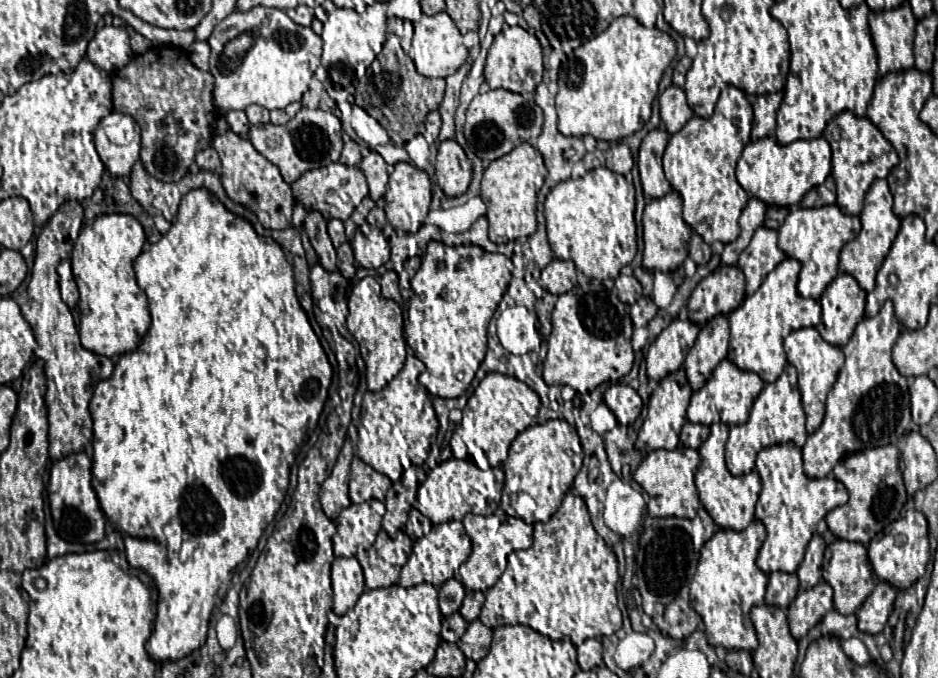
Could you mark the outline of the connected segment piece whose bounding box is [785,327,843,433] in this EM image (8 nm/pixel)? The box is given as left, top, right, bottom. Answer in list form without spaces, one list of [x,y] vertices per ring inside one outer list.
[[[809,327],[809,329],[797,329],[785,337],[785,353],[787,353],[789,365],[793,365],[799,373],[799,391],[801,391],[801,401],[807,415],[807,433],[813,433],[823,421],[827,393],[833,387],[839,369],[843,367],[843,351],[823,341],[819,331]]]

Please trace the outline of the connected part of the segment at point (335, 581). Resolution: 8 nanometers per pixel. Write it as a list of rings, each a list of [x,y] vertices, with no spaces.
[[[337,557],[331,565],[331,585],[333,585],[333,611],[343,615],[351,609],[359,595],[365,591],[363,569],[355,557]]]

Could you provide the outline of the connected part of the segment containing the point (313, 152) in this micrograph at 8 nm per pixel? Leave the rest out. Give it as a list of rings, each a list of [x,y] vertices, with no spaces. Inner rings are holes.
[[[301,107],[299,113],[287,123],[287,125],[251,125],[249,129],[249,141],[253,143],[253,147],[265,157],[269,159],[273,165],[279,167],[283,179],[287,183],[293,183],[295,179],[301,177],[301,173],[305,173],[307,169],[317,169],[317,167],[325,167],[329,163],[335,163],[341,155],[343,149],[343,129],[341,129],[341,121],[323,109],[311,109],[311,107]]]

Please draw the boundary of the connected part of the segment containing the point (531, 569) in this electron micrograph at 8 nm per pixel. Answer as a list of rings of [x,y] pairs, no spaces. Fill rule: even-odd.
[[[569,491],[563,497],[561,507],[553,513],[547,523],[533,525],[533,545],[525,551],[513,551],[509,555],[509,563],[501,579],[487,591],[487,599],[483,603],[479,619],[487,627],[497,625],[529,625],[531,629],[539,631],[541,635],[557,641],[569,637],[573,645],[581,645],[585,639],[595,637],[601,639],[605,635],[613,635],[621,629],[621,611],[617,607],[617,559],[607,549],[605,541],[595,533],[585,501],[575,493]]]

